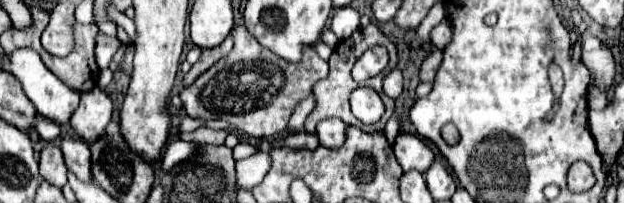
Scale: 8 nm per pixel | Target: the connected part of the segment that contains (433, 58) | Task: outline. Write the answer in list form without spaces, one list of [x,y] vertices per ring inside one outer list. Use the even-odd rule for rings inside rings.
[[[441,50],[431,52],[431,54],[423,60],[423,64],[421,64],[421,72],[419,72],[421,82],[433,82],[433,78],[435,78],[435,74],[437,74],[437,68],[439,68],[441,60],[443,60]]]

